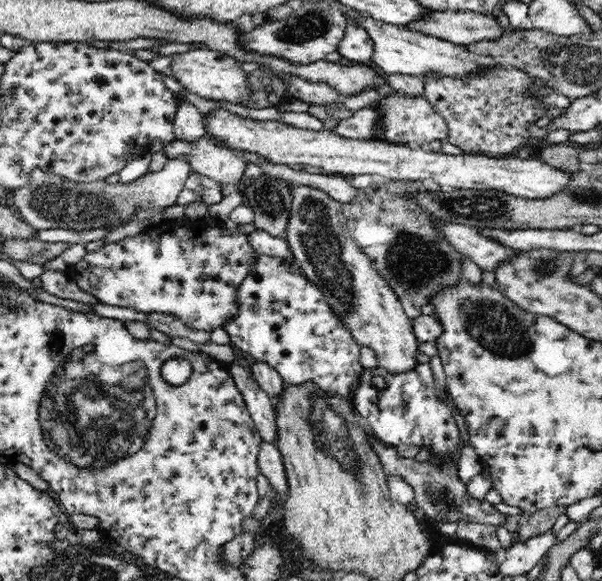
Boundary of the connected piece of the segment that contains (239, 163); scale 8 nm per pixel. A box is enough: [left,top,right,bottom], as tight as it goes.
[162,134,247,189]

